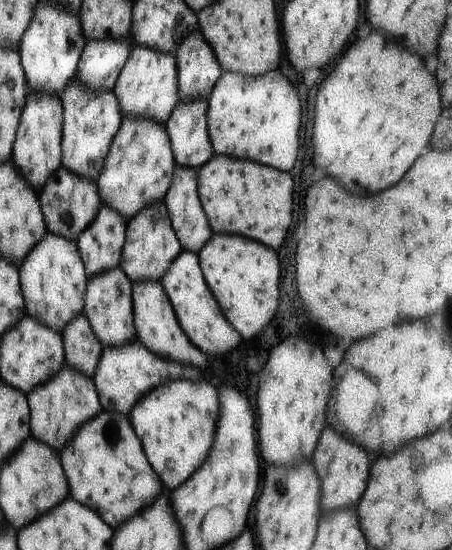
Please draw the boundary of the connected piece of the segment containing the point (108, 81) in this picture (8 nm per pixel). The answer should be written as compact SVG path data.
M112 38L105 41L87 40L75 75L82 80L82 84L90 86L92 90L112 90L133 45L131 38L126 41L112 40Z

